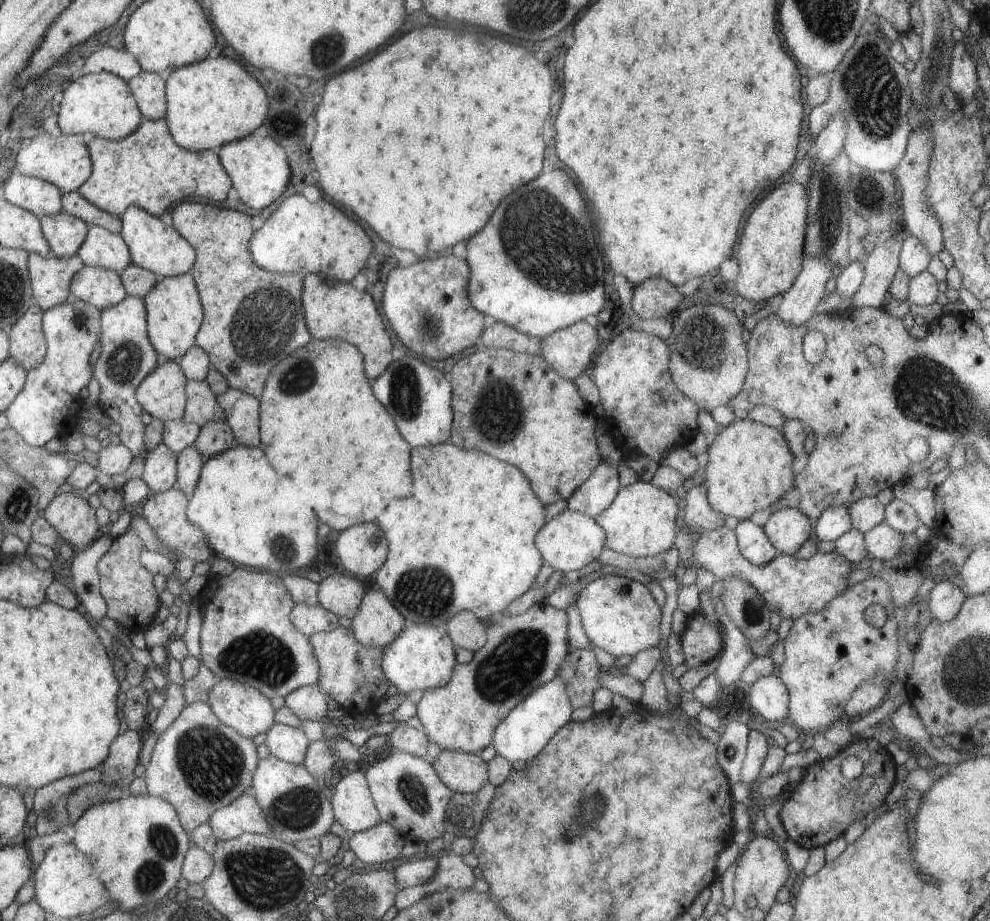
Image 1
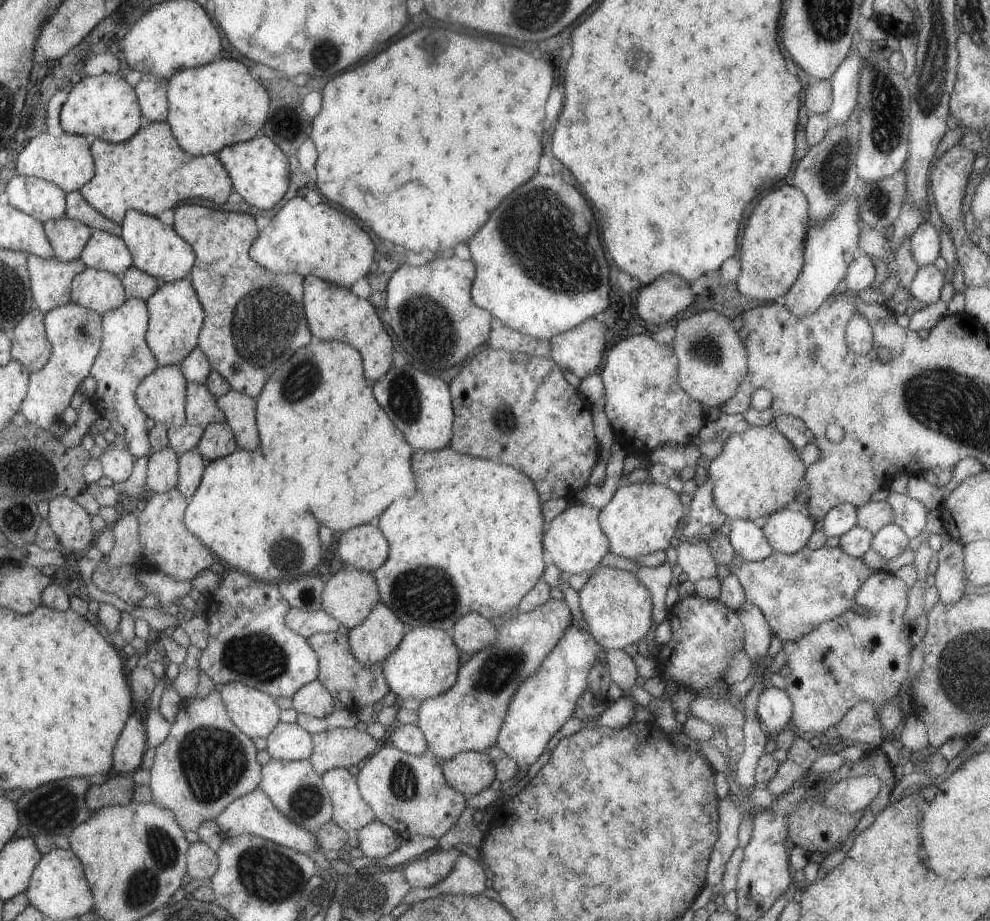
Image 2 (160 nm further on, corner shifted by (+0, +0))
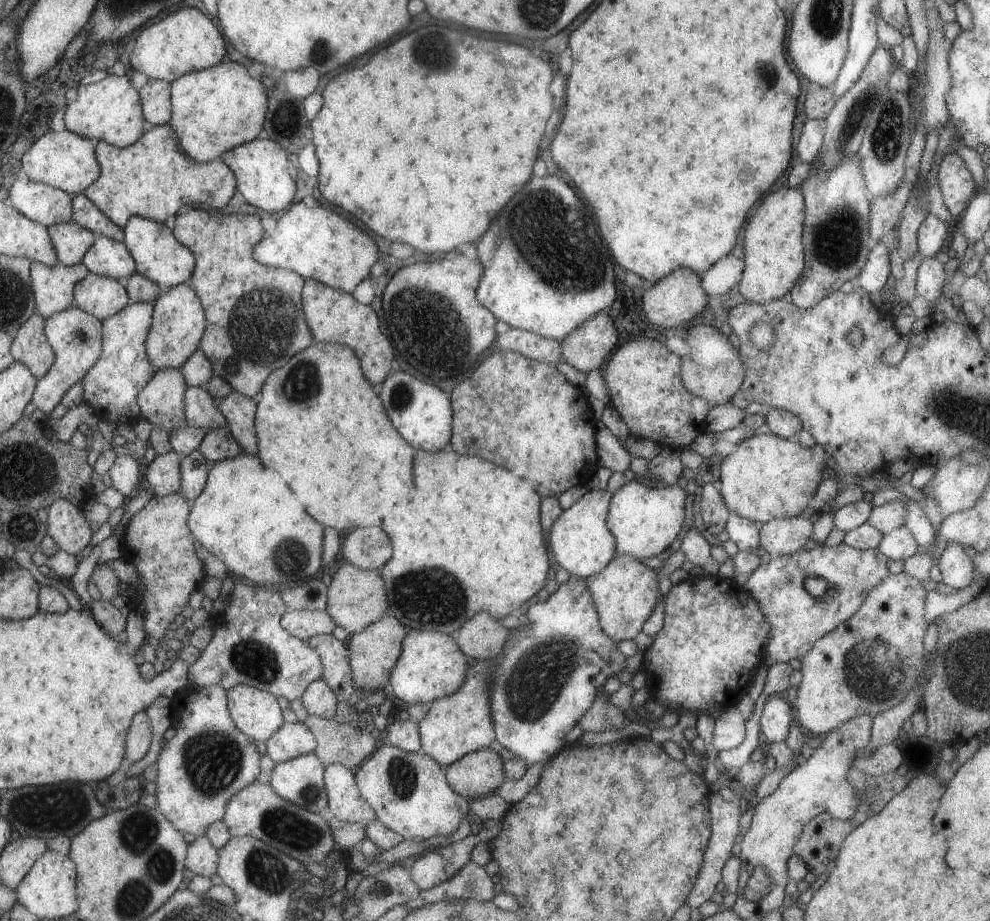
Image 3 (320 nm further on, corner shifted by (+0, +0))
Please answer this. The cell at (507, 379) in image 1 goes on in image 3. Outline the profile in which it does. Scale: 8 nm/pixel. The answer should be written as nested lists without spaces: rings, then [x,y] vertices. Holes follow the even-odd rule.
[[[513,351],[483,356],[475,372],[457,384],[448,399],[452,408],[452,433],[448,449],[458,455],[478,456],[533,482],[539,496],[558,497],[572,486],[584,485],[598,468],[595,420],[587,392],[571,385],[553,363],[542,363]]]

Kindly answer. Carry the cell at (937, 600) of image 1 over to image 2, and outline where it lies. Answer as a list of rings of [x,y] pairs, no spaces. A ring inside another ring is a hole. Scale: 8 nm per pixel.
[[[945,533],[941,536],[943,544],[936,553],[938,561],[934,572],[934,586],[939,594],[939,601],[945,604],[951,604],[957,602],[957,599],[963,596],[963,591],[969,588],[969,584],[964,573],[964,552],[962,545],[952,542],[951,538]]]

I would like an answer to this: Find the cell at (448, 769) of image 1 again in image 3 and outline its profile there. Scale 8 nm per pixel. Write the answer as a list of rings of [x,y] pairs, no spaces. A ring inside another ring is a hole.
[[[490,746],[464,754],[443,768],[449,788],[468,800],[494,794],[507,778],[502,758]]]

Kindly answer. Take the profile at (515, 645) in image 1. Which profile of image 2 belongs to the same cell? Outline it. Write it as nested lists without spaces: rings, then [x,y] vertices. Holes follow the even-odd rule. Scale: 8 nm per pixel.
[[[549,599],[534,610],[514,615],[503,624],[495,626],[498,634],[496,641],[491,646],[470,655],[470,659],[458,668],[453,686],[443,694],[422,700],[418,706],[416,725],[425,737],[431,756],[442,758],[444,762],[460,752],[484,752],[495,745],[508,702],[518,684],[536,671],[541,659],[555,646],[571,620],[571,613],[564,600]]]

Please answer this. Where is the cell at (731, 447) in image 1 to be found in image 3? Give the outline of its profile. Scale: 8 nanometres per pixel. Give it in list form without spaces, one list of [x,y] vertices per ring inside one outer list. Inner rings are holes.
[[[764,432],[737,443],[737,449],[721,460],[718,491],[725,506],[743,518],[766,523],[776,518],[802,516],[804,509],[816,493],[818,482],[821,482],[825,460],[829,457],[821,445],[815,443],[812,448],[801,446],[796,439],[784,439],[777,435],[766,435]]]

